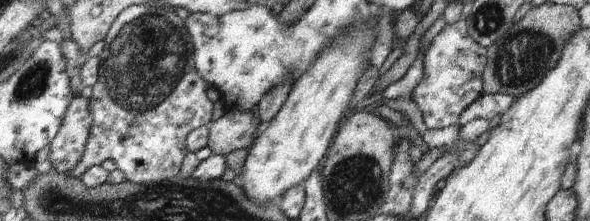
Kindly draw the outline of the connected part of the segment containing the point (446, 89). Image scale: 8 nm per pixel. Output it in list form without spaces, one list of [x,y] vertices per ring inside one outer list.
[[[466,19],[446,25],[424,51],[422,61],[422,79],[412,89],[410,101],[416,103],[422,113],[424,127],[430,131],[438,131],[450,125],[456,125],[460,113],[482,95],[482,69],[486,65],[486,49],[476,45],[468,37]]]

